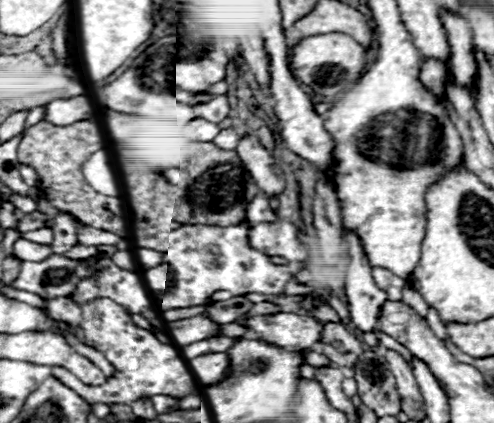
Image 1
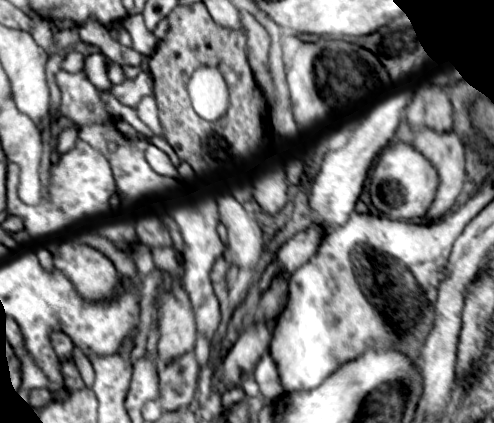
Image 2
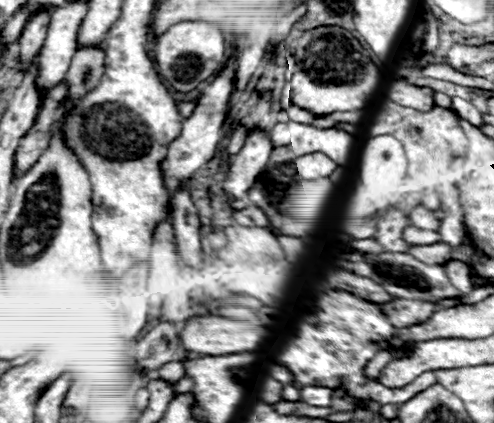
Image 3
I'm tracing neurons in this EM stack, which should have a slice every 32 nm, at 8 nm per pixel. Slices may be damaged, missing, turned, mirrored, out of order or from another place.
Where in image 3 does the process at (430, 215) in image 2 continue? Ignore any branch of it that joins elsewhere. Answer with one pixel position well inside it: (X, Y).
(189, 5)

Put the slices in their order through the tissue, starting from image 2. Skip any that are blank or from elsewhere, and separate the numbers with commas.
2, 1, 3

